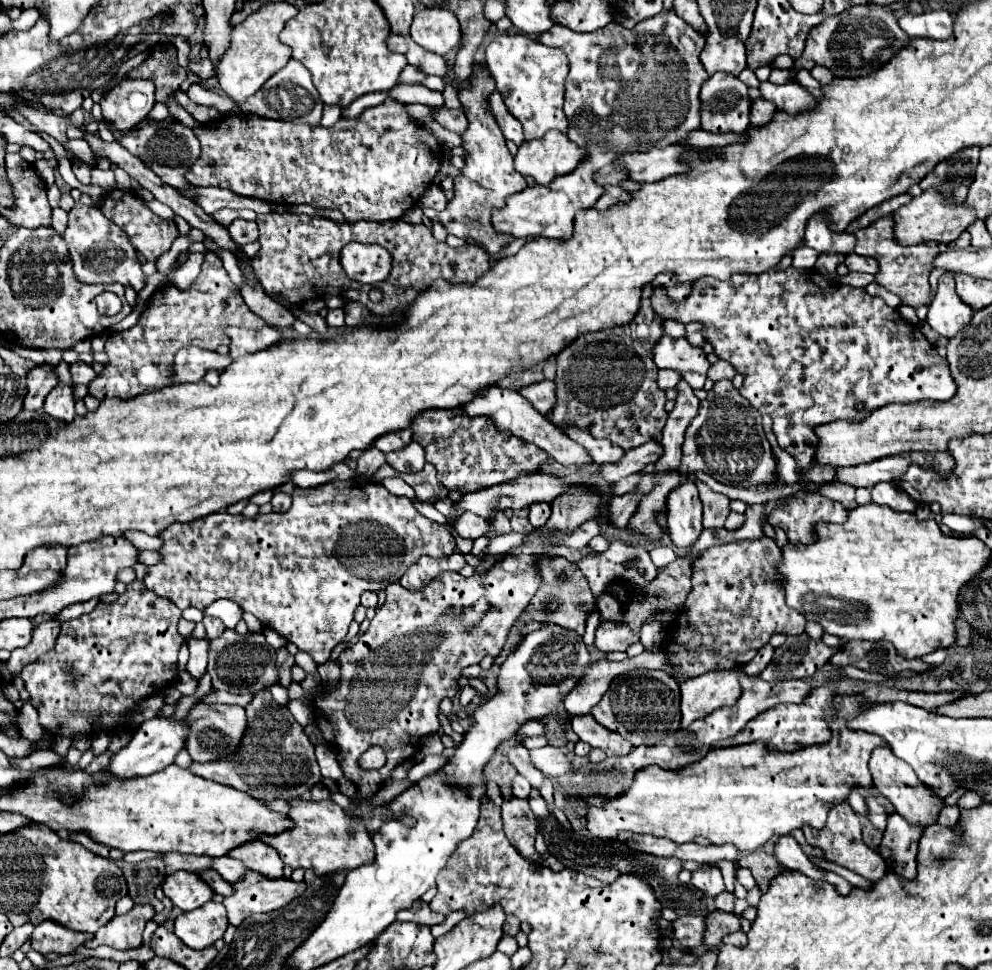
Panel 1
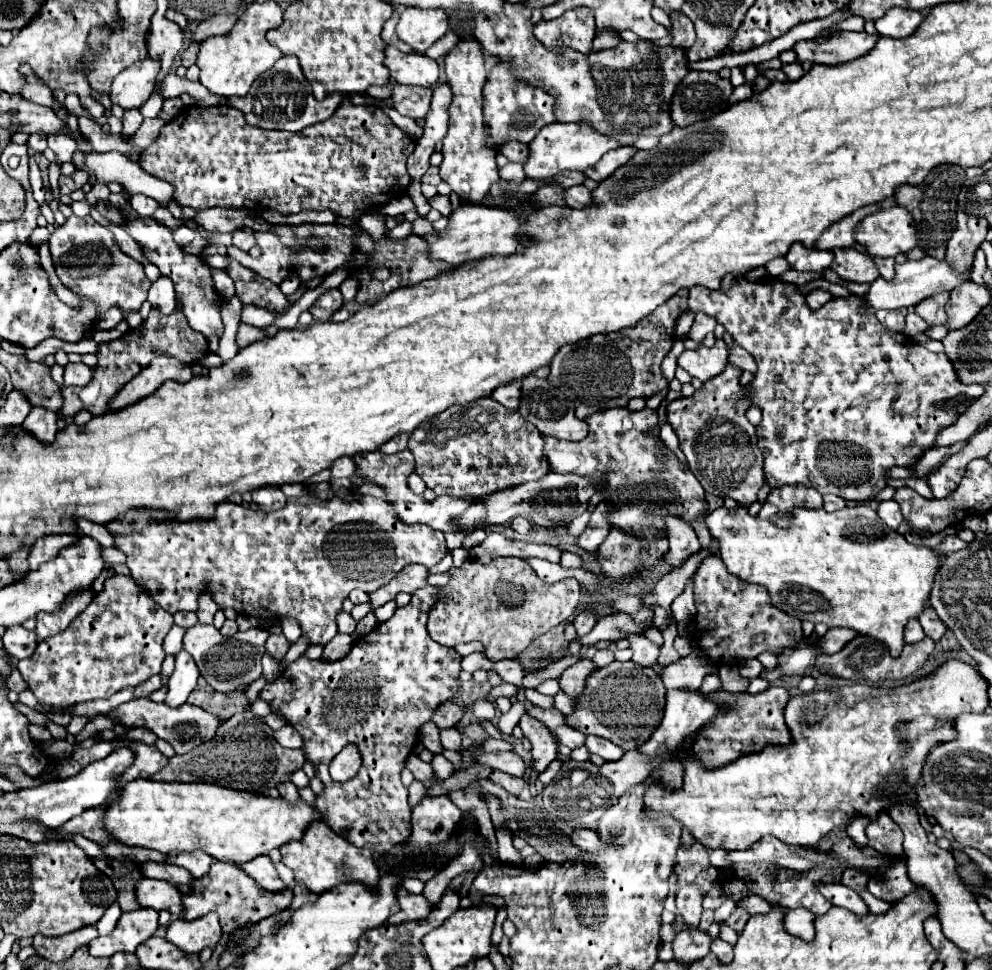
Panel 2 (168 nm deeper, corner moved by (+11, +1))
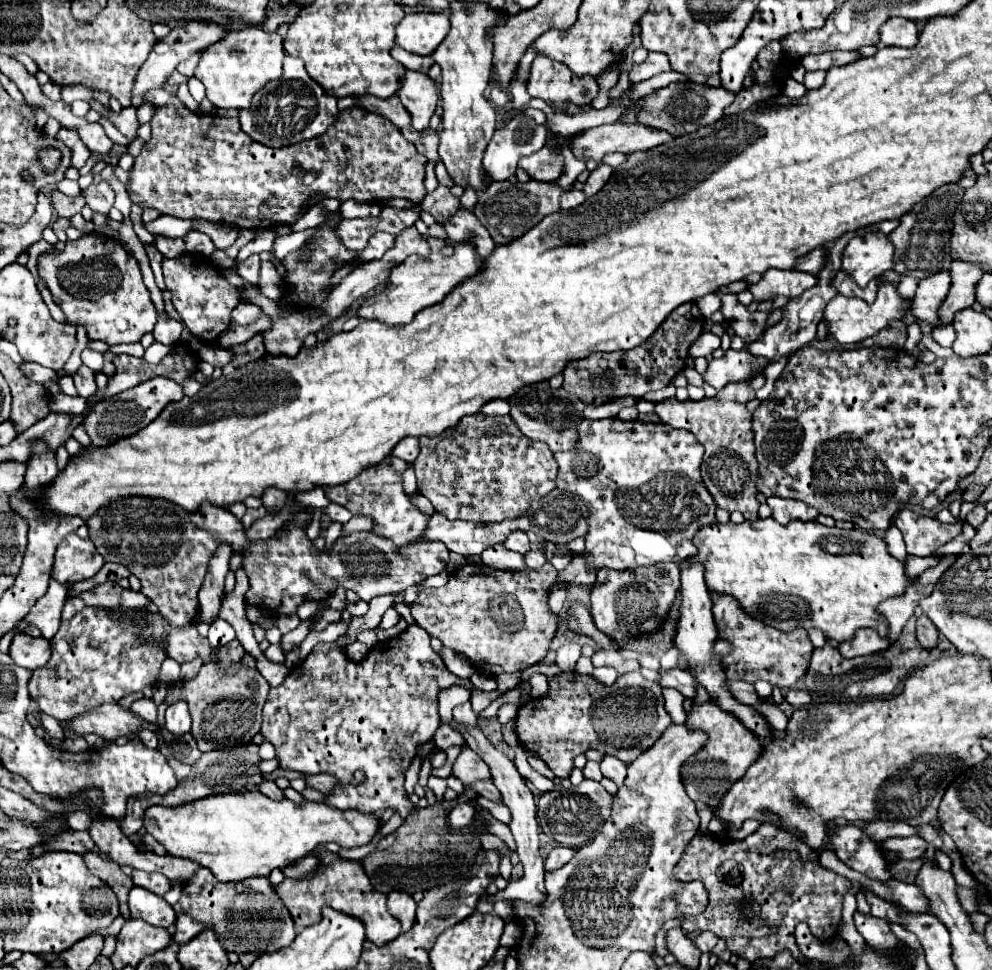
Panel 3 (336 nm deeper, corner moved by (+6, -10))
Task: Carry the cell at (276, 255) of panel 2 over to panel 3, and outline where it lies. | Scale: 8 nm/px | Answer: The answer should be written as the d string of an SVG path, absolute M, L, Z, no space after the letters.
M273 229L256 230L255 238L239 251L236 263L242 262L252 254L260 253L264 249L272 251L276 237L277 234Z

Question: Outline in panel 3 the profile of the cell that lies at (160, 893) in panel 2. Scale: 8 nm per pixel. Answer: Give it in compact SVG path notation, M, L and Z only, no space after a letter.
M137 886L131 888L129 912L131 912L131 918L141 918L151 926L169 928L175 924L173 908L161 896L155 896L145 888L137 888Z

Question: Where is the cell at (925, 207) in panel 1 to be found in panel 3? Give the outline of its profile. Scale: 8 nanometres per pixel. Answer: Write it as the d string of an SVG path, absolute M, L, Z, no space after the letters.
M883 232L855 236L843 250L841 270L847 272L859 288L893 268L893 244Z

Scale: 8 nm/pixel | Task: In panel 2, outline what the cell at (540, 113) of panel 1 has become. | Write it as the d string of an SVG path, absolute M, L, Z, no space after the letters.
M498 63L490 69L490 75L484 85L484 99L486 99L484 117L486 117L486 123L490 125L490 143L496 145L494 149L498 149L500 143L508 139L530 143L532 137L536 137L536 133L544 125L550 125L552 121L556 121L554 97L536 85L524 85L524 81L516 81L508 65Z

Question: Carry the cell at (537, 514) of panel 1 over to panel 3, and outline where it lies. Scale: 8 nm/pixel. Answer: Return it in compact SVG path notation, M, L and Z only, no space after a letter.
M517 530L517 532L511 532L511 534L505 538L503 546L505 546L507 550L519 552L519 554L527 554L527 552L529 552L529 538L527 538L525 532Z

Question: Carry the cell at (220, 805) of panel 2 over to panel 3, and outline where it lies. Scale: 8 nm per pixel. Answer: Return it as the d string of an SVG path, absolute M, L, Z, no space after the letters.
M261 792L213 794L177 808L151 806L145 812L145 830L165 846L171 856L193 860L213 872L221 882L269 876L271 870L309 856L321 844L335 842L341 848L365 846L379 832L381 820L363 812L339 810L325 802L295 804L291 800L271 800Z

